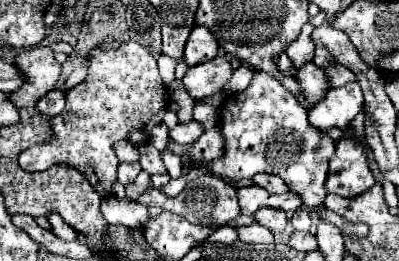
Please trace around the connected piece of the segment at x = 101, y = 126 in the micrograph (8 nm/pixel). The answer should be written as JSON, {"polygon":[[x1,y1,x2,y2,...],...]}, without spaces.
{"polygon":[[121,43,119,49,109,51,95,47,89,61,87,79,67,91,65,109,51,119,55,139,25,149,19,155,19,165,25,171,45,171,55,163,69,163,91,181,99,195,107,197,117,179,113,143,121,139,135,145,147,143,151,129,163,121,169,93,159,77,155,57,139,43]]}

